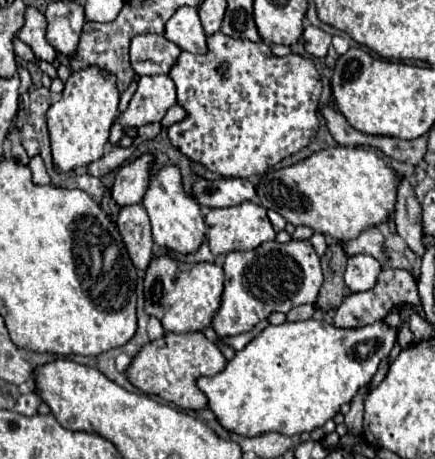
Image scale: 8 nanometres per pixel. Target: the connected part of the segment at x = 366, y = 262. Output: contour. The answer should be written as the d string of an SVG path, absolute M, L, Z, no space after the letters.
M353 255L349 257L345 269L345 285L357 293L367 291L375 285L377 275L381 273L381 263L371 255Z

